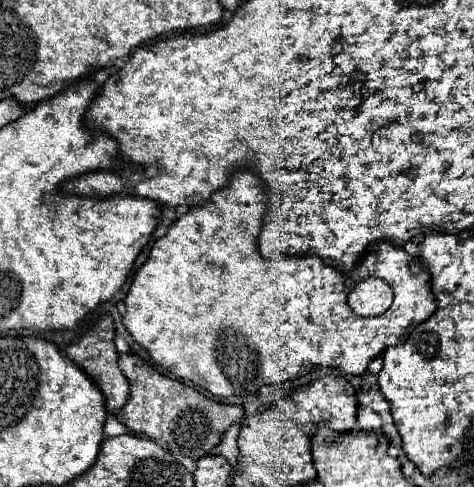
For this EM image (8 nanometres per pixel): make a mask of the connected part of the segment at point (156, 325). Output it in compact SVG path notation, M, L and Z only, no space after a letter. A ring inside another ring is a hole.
M236 171L226 187L212 193L210 201L204 205L192 207L186 215L174 221L168 233L152 245L150 255L134 275L124 301L126 315L122 321L134 341L150 353L154 363L162 365L174 377L188 379L194 385L198 381L198 387L210 393L214 391L218 397L252 395L262 385L278 385L296 379L306 363L362 375L374 357L386 347L402 343L418 323L426 321L436 311L436 299L430 289L430 271L422 267L422 275L412 275L410 263L414 257L402 247L386 241L370 245L358 265L348 273L332 269L316 255L264 259L258 253L256 239L268 203L260 177L252 171ZM366 277L384 279L396 295L392 307L384 315L360 317L346 301L354 283ZM196 345L206 345L202 351L202 373L196 371Z

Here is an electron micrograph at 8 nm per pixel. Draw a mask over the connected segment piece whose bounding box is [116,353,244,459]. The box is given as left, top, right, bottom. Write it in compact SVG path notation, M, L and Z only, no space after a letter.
M120 353L120 369L130 381L130 395L126 405L116 413L118 421L134 433L156 439L156 443L170 453L184 453L186 457L200 459L220 443L224 431L234 421L244 417L240 405L216 403L194 387L162 375L136 353Z

